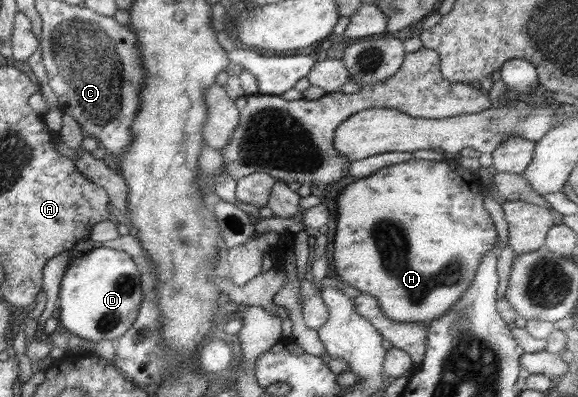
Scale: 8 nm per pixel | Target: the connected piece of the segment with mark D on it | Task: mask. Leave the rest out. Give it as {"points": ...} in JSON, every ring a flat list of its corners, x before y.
{"points":[[96,247,83,252,66,268,58,292,59,316,57,320,67,333,89,340,92,344,101,340,113,341,132,326,141,304,142,290,139,273,128,254,120,249]]}

